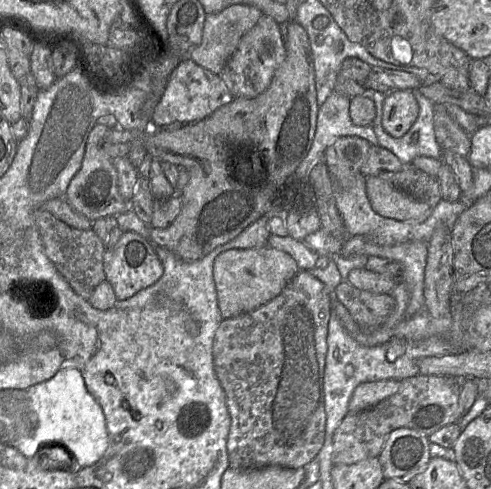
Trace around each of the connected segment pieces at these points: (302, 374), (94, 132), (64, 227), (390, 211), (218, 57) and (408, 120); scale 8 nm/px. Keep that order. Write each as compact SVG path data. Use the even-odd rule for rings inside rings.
M309 271L299 272L288 282L281 293L256 310L224 319L216 330L213 341L213 363L217 379L225 393L226 405L231 418L227 439L229 468L253 470L269 466L288 469L304 468L319 454L325 437L326 414L324 409L323 378L327 353L328 322L331 314L331 299L325 285Z
M96 124L90 131L81 168L73 177L64 195L75 211L83 214L92 222L102 217L115 217L120 213L132 211L131 201L125 200L119 193L114 159L108 156L103 149L103 140L109 130L111 128Z
M42 208L35 211L34 220L47 257L72 290L82 298L89 300L95 288L105 280L103 255L106 249L103 241L92 229L73 228Z
M377 176L366 177L366 191L372 208L380 215L395 220L424 221L433 208Z
M247 4L229 5L220 12L207 14L201 41L191 51L189 59L215 74L221 74L227 61L235 52L241 38L255 26L262 15L263 13L259 9Z
M392 90L383 104L382 126L393 138L403 137L419 115L419 105L413 90Z

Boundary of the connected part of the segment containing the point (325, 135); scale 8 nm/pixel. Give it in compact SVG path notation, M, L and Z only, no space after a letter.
M333 93L319 107L316 131L312 146L295 172L295 176L308 176L317 163L317 157L325 154L326 149L342 136L358 136L377 146L378 139L371 125L357 126L349 115L350 98Z

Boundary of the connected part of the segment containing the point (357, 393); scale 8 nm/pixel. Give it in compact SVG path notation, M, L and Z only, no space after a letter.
M380 380L358 385L349 401L349 412L368 409L395 394L401 380Z

